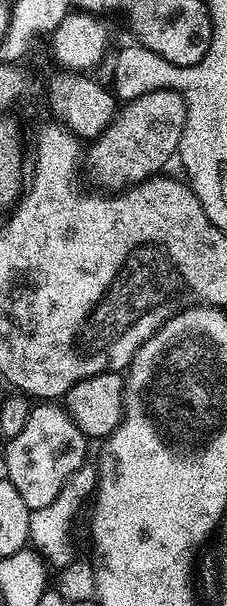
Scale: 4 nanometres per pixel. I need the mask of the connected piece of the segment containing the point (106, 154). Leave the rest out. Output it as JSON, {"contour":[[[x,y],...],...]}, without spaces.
{"contour":[[[170,89],[149,91],[127,101],[114,116],[113,122],[93,141],[86,150],[86,167],[93,180],[108,192],[123,191],[132,184],[138,184],[150,176],[157,175],[161,168],[177,153],[179,140],[183,134],[186,121],[186,100],[182,93]]]}

